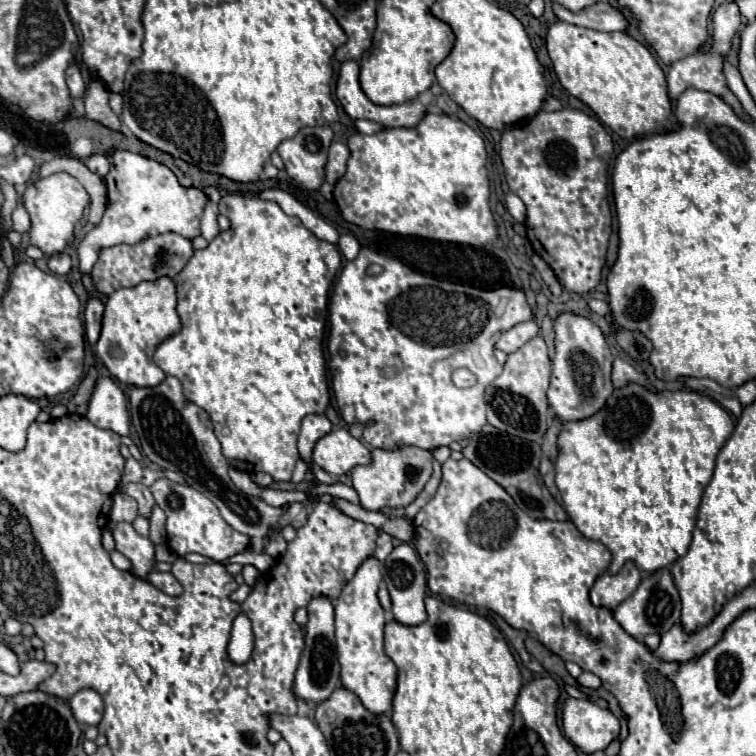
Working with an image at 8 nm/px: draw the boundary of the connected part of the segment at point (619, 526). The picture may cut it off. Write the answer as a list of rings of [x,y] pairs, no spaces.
[[[640,385],[616,389],[600,415],[592,415],[592,419],[584,419],[584,423],[562,425],[556,487],[578,531],[588,539],[604,543],[612,553],[608,569],[612,575],[616,575],[626,561],[634,561],[640,571],[650,571],[648,575],[652,575],[652,571],[670,567],[686,555],[704,487],[712,479],[716,455],[732,431],[734,421],[730,413],[710,397],[694,391],[652,393]]]

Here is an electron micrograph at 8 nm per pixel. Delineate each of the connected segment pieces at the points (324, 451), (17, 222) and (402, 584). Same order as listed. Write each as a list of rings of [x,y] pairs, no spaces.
[[[332,429],[320,439],[312,453],[314,465],[322,467],[330,475],[344,475],[356,465],[370,465],[370,449],[352,437],[346,429]]]
[[[22,203],[16,205],[16,209],[12,213],[12,221],[14,221],[14,229],[18,233],[28,233],[30,231],[30,217],[28,217],[26,209],[22,207]]]
[[[400,543],[398,547],[394,547],[394,551],[386,557],[386,561],[382,565],[382,579],[386,581],[390,597],[392,597],[394,619],[402,625],[420,625],[420,623],[424,623],[424,619],[426,619],[426,609],[424,609],[426,567],[424,567],[424,563],[420,563],[416,551],[410,545]]]

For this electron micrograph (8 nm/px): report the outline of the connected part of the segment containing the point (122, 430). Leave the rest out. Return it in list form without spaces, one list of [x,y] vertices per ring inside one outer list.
[[[110,377],[98,379],[86,417],[100,429],[110,429],[118,435],[130,433],[130,415],[126,407],[126,397]]]

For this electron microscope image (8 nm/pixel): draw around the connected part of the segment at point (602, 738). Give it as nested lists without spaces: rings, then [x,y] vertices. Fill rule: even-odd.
[[[568,697],[562,705],[562,731],[582,753],[606,749],[620,735],[620,721],[590,699]]]

